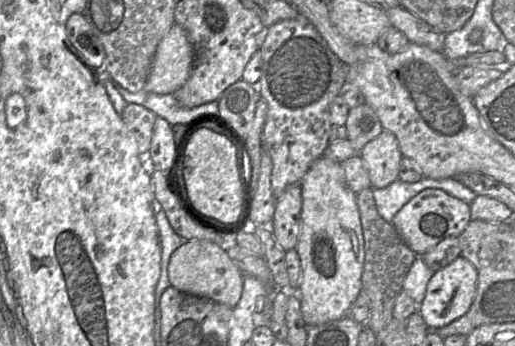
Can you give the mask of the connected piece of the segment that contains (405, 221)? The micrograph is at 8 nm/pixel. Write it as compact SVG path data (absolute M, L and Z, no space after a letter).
M438 188L425 189L394 216L392 224L417 256L423 256L447 237L459 237L471 221L470 205Z

